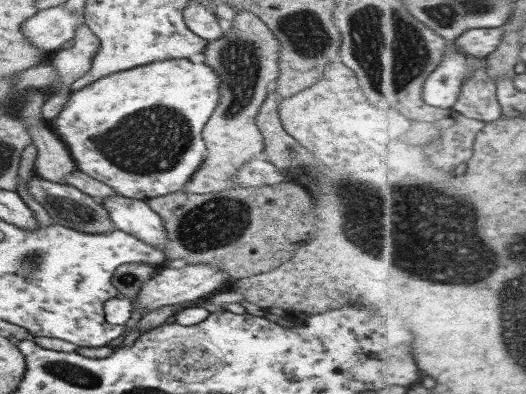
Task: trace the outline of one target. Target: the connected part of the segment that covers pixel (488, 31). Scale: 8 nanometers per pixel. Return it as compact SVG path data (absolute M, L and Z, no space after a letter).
M504 26L472 29L461 33L456 42L459 44L459 49L467 55L486 58L503 44L504 36L506 36Z

